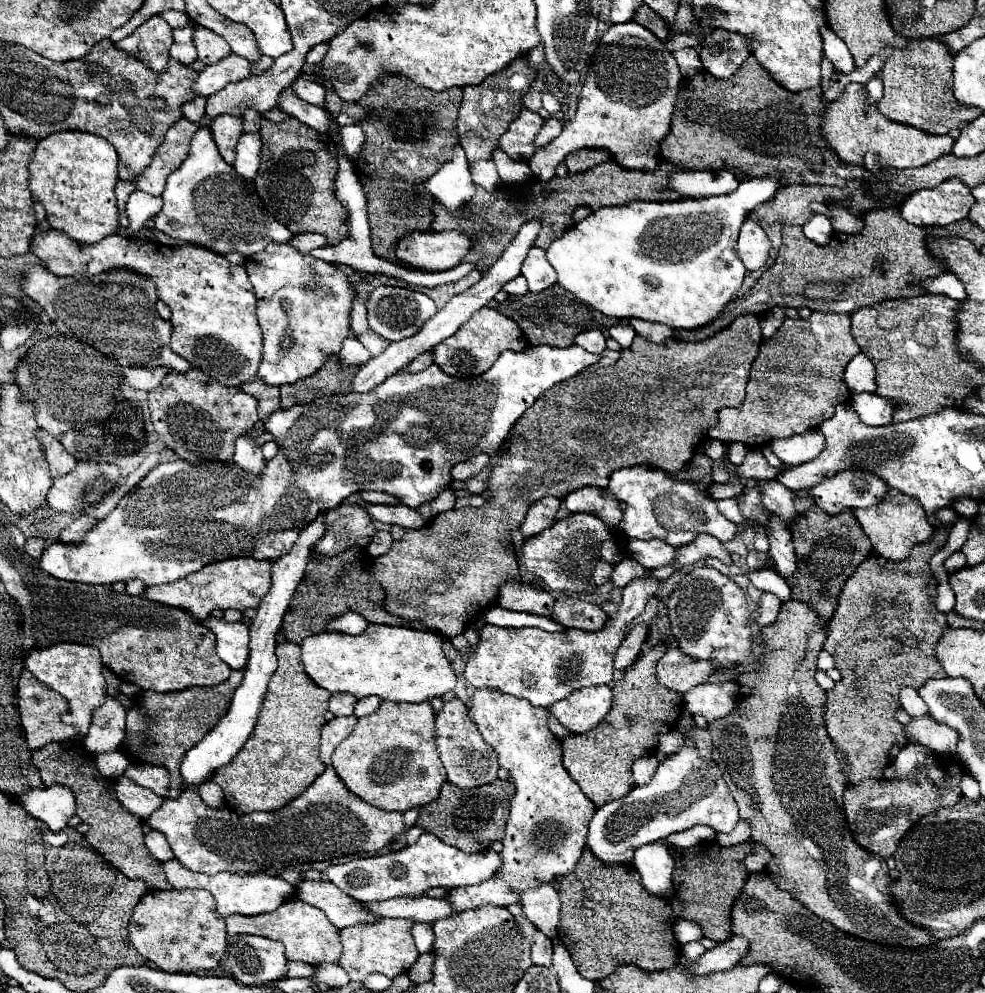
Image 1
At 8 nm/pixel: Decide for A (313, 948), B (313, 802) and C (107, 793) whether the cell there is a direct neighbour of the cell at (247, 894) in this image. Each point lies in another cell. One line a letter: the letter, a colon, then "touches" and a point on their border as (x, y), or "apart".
A: touches (260, 913)
B: touches (216, 873)
C: touches (165, 876)

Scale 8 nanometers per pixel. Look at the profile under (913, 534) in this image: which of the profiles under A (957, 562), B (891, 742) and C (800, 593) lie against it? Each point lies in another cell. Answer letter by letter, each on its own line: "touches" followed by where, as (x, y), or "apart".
A: apart
B: touches (910, 551)
C: touches (863, 530)

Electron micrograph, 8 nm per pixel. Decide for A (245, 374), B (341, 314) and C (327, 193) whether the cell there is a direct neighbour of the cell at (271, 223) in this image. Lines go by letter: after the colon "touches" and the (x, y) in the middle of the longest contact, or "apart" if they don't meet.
A: touches (206, 247)
B: touches (267, 244)
C: touches (268, 211)

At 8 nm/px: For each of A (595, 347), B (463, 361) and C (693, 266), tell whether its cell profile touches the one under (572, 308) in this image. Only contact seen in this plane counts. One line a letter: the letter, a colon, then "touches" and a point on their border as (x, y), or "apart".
A: touches (584, 331)
B: touches (513, 321)
C: touches (582, 301)

